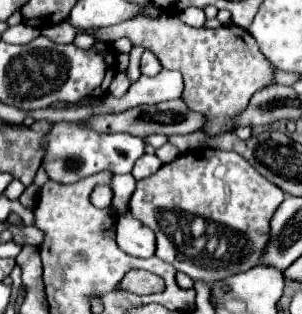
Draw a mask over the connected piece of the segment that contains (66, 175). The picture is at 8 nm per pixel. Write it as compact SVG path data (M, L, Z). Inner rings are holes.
M56 122L50 130L44 168L48 178L60 180L62 184L78 182L80 178L98 174L98 172L112 172L112 174L130 174L134 162L144 154L144 140L130 134L98 134L88 128L80 128L72 122Z

